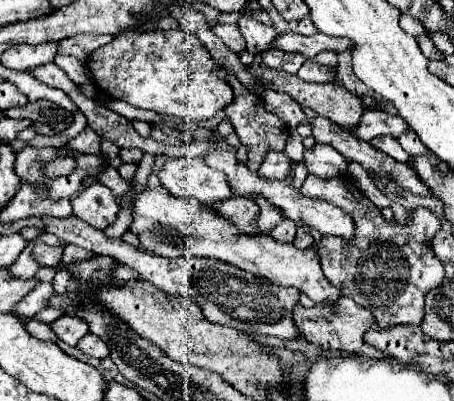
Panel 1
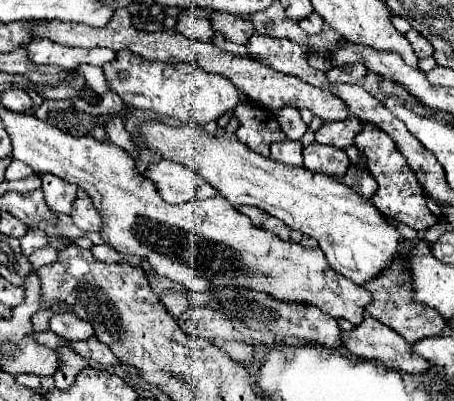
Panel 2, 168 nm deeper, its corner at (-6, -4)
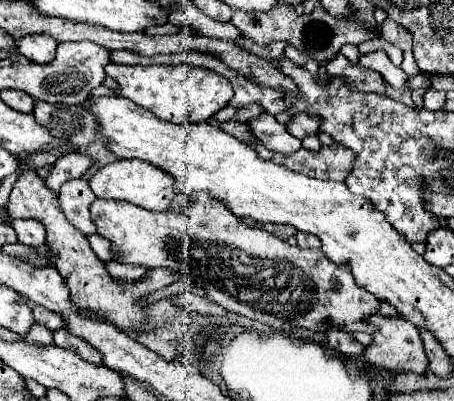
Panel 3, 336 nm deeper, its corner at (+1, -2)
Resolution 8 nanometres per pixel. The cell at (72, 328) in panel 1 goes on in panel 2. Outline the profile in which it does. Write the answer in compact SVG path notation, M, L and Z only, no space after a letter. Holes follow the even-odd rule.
M65 312L65 314L55 314L51 318L51 330L67 340L67 342L79 342L79 340L87 340L93 336L93 330L91 330L91 324L77 318L73 312Z

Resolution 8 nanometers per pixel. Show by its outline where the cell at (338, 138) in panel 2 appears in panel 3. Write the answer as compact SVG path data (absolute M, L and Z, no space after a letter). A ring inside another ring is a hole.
M296 112L292 116L292 120L286 124L288 132L294 134L296 138L302 138L306 134L318 134L318 128L320 128L320 118L316 116L310 116L310 114L304 114L304 112Z

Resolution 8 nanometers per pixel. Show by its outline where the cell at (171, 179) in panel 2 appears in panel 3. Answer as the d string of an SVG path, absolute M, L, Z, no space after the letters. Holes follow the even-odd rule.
M116 160L112 164L106 164L102 168L98 168L92 176L90 176L90 188L98 198L106 198L106 200L124 200L130 202L134 206L146 208L146 210L154 210L154 212L162 212L168 210L174 194L178 194L174 180L162 172L160 168L142 162L142 160Z

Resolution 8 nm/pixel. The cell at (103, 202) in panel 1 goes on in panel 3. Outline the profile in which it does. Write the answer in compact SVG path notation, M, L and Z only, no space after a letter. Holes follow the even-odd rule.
M84 178L70 180L60 188L60 208L68 216L68 220L82 230L86 236L96 232L96 226L92 224L90 216L90 204L96 200L94 192L90 190L88 182Z

